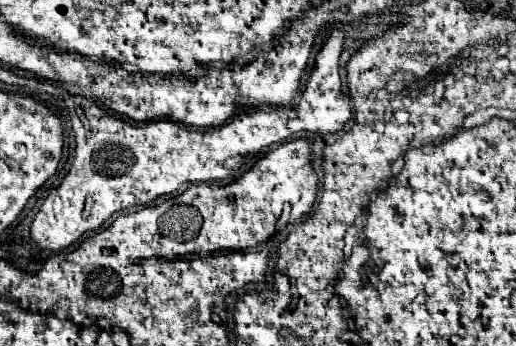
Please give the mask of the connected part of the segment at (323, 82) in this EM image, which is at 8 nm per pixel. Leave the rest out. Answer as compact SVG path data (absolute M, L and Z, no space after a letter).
M334 30L330 34L328 42L322 46L320 54L316 56L316 66L310 74L308 88L302 92L302 100L296 104L296 108L276 108L270 112L256 110L256 112L238 114L232 122L224 124L222 128L214 128L206 132L190 132L190 128L184 128L168 120L158 120L140 126L140 124L124 122L106 112L102 112L102 116L88 116L88 128L80 128L84 132L74 132L76 158L72 162L70 172L66 174L62 184L50 192L50 196L44 200L40 212L32 222L30 228L32 240L46 250L54 250L54 252L64 250L70 244L74 244L82 234L100 228L114 212L138 204L148 204L158 196L176 192L182 184L198 184L198 182L214 182L214 180L218 182L218 180L236 178L238 172L240 174L248 172L254 166L258 154L276 142L282 142L292 136L302 138L312 134L326 136L340 132L340 128L352 118L352 104L350 98L342 92L342 84L338 76L338 58L342 52L342 40L344 40L342 30Z

